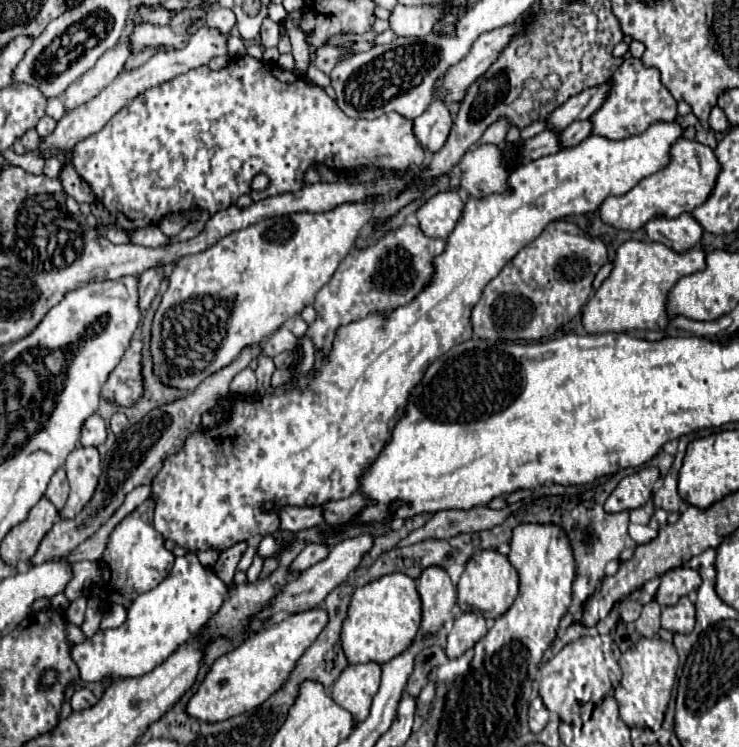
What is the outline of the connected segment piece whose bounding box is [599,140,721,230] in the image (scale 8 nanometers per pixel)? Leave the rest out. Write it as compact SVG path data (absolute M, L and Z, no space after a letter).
M697 140L673 142L673 146L669 148L667 166L643 178L627 194L609 196L599 206L599 216L605 224L613 228L639 230L653 218L677 218L683 212L693 212L693 208L701 206L711 194L719 170L719 162L709 146L703 146Z

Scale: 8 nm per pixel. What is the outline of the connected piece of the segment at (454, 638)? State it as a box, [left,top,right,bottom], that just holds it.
[447,612,487,658]

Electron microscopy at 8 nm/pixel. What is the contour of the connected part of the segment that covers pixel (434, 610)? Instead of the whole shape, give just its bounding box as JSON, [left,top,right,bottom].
[417,566,457,634]

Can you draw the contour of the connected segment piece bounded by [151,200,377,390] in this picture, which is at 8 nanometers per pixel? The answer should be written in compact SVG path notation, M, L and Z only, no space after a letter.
M365 200L365 204L339 204L329 212L275 216L221 238L205 252L183 256L171 272L169 288L153 318L151 356L161 382L181 390L195 390L201 380L231 364L245 346L263 342L291 316L299 314L315 300L339 262L349 254L359 230L373 218L375 204L377 200Z

